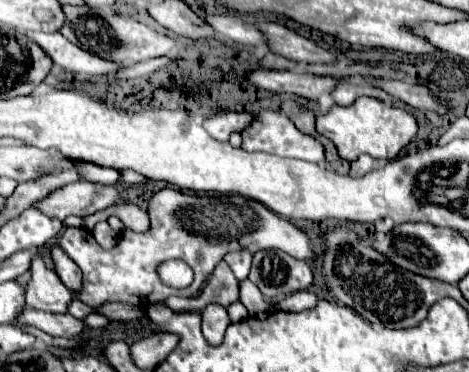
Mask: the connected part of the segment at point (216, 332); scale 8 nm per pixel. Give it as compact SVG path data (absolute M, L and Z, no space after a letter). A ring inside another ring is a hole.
M212 304L212 306L204 308L200 314L202 314L202 334L204 334L206 342L212 344L212 346L222 344L224 332L226 332L226 328L230 324L226 308Z

